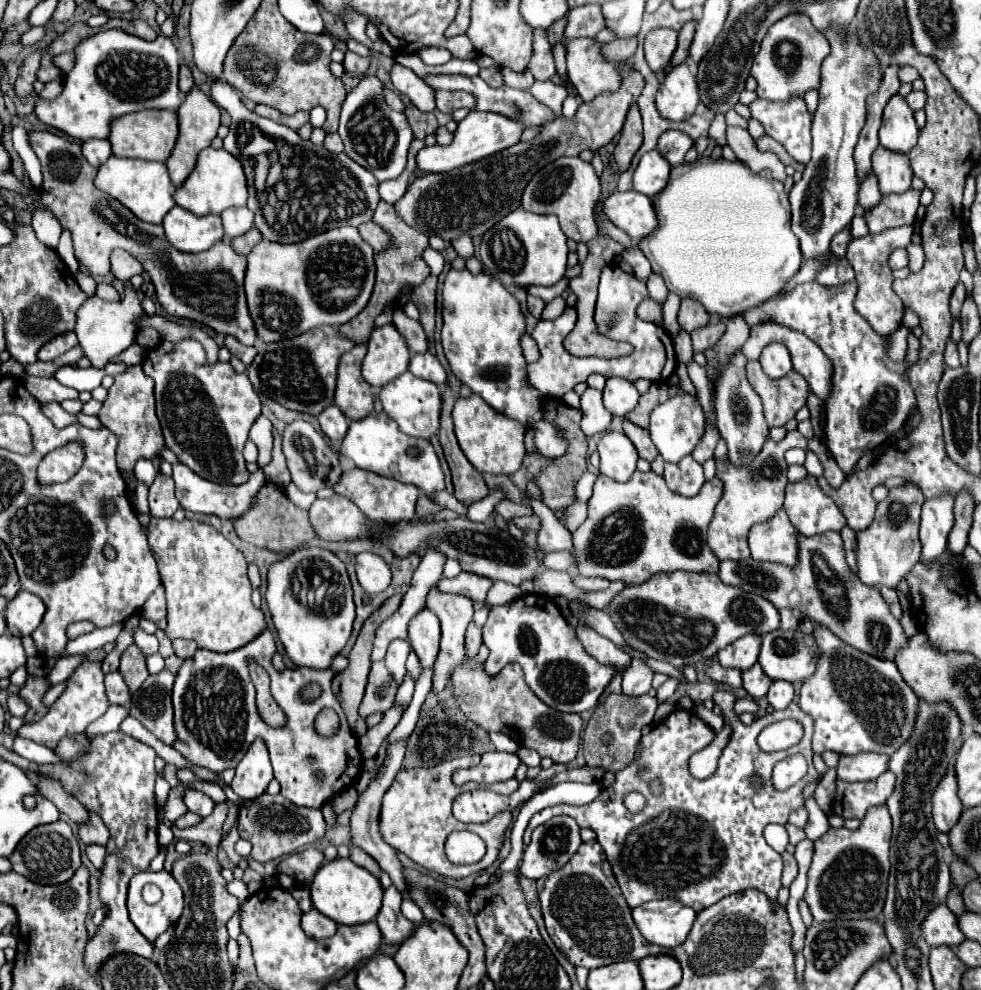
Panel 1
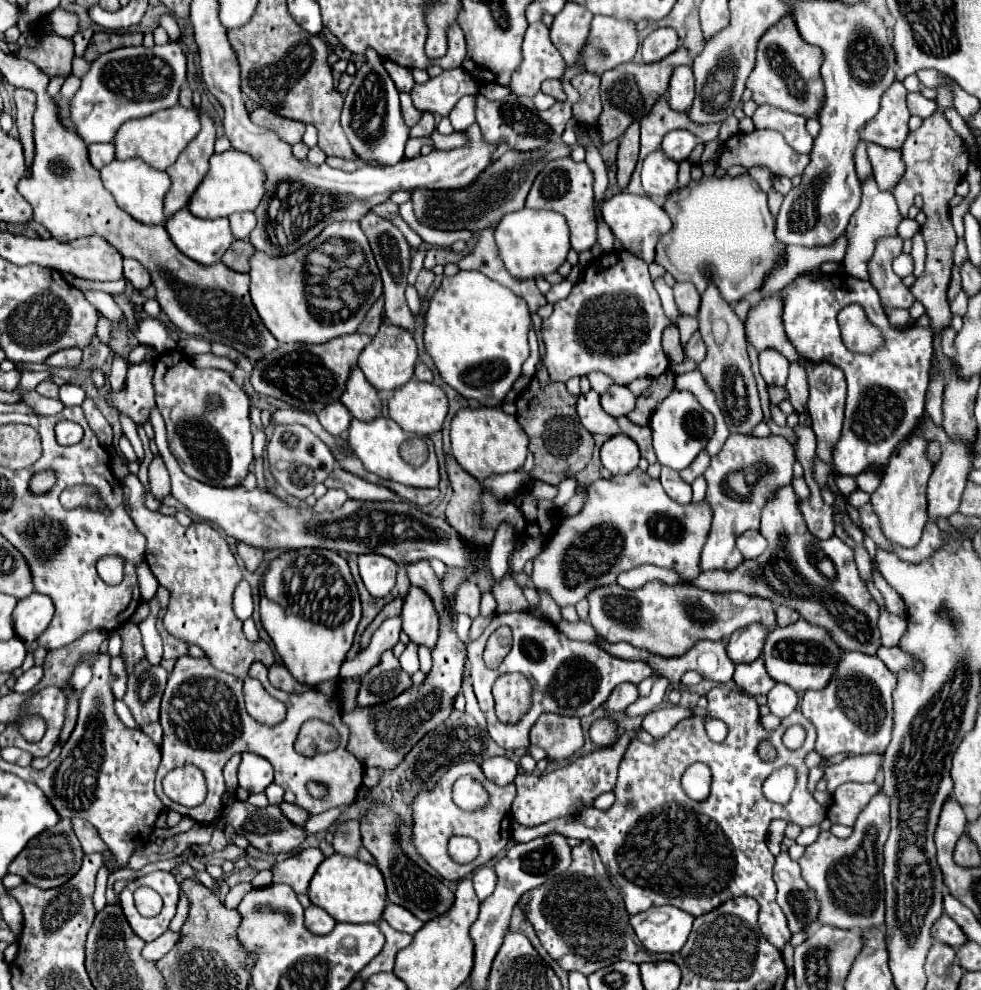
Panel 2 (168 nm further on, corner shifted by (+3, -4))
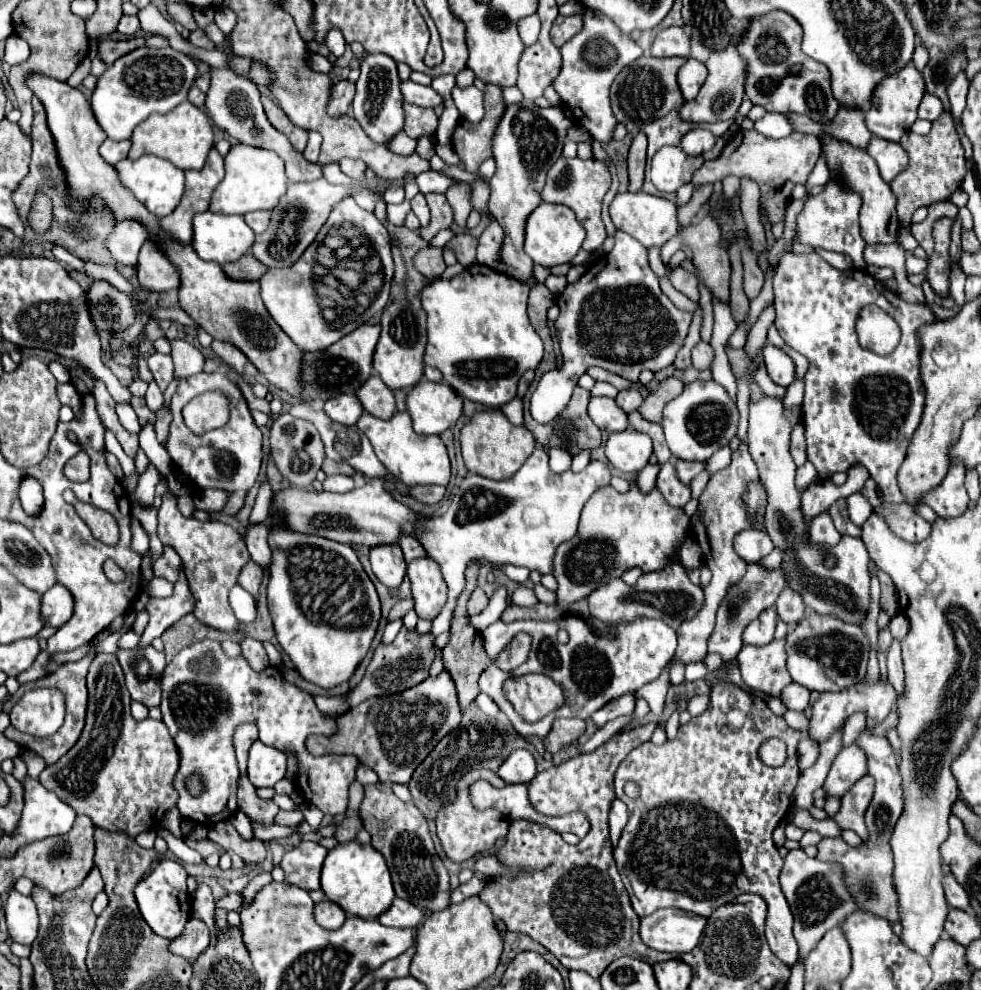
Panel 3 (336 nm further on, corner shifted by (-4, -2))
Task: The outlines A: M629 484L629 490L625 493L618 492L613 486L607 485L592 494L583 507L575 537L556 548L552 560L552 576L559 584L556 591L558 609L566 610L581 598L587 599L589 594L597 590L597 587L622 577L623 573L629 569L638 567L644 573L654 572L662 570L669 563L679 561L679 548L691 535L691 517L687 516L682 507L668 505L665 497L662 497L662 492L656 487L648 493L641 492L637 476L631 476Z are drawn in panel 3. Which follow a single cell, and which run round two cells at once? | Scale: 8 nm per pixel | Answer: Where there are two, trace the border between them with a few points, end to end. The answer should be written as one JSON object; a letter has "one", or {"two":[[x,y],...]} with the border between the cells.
{"A":"one"}

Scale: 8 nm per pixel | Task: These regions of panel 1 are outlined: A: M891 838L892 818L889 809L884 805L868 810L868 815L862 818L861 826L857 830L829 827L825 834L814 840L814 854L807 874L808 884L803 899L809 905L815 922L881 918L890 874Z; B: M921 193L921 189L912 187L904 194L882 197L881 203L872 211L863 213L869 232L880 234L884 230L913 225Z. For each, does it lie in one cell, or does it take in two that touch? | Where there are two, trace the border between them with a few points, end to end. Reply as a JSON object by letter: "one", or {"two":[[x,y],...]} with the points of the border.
{"A":"one","B":"one"}

